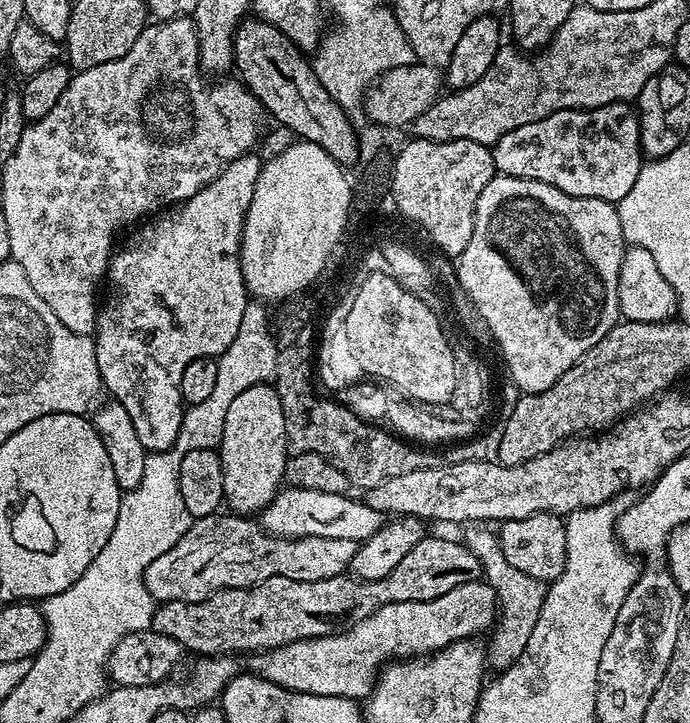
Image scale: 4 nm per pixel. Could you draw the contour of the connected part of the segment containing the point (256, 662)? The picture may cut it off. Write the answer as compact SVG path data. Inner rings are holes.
M475 580L462 586L454 586L450 594L426 602L394 602L374 610L366 618L349 623L345 632L333 631L326 636L315 636L309 640L295 640L281 648L270 648L267 652L253 652L247 657L247 671L254 676L274 682L289 692L309 692L323 696L345 696L360 702L371 697L374 685L382 669L389 662L401 658L423 658L434 652L442 652L449 644L471 641L479 632L487 633L498 620L498 601L495 589L487 582Z

